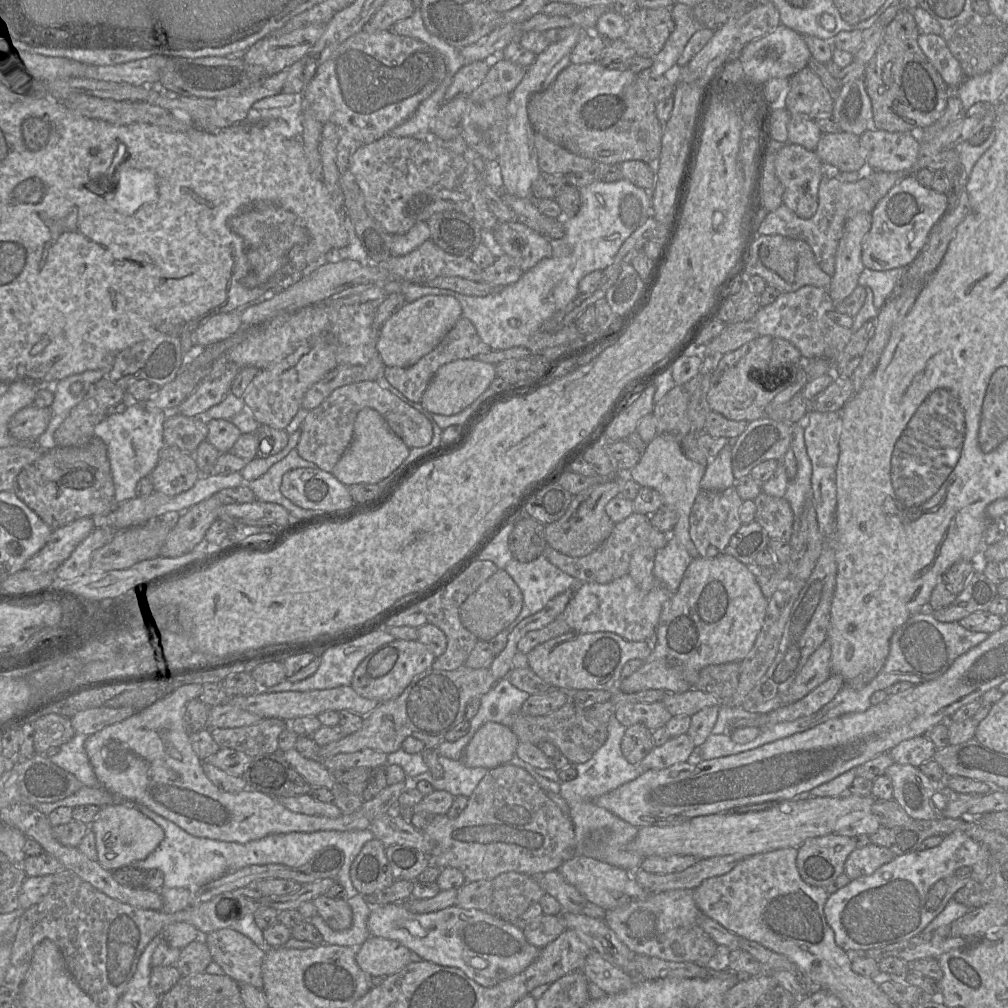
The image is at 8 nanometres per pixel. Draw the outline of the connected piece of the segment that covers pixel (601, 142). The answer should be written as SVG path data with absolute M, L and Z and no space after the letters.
M595 61L568 65L547 89L531 96L527 111L535 132L575 155L605 164L621 164L629 160L656 164L663 134L663 124L655 114L656 104L636 73L628 69L609 69Z

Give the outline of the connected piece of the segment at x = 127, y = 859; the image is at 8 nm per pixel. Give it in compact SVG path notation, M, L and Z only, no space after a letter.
M115 801L101 807L90 829L96 838L98 862L110 872L144 860L165 838L165 832L161 826L140 812L136 805L123 801Z

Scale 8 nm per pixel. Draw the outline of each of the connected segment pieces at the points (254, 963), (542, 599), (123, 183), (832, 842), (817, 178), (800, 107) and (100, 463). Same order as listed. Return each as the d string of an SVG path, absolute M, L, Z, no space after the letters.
M220 929L202 936L207 945L212 961L223 970L224 974L238 984L249 984L262 990L262 964L265 952L259 949L248 937L232 929Z
M544 556L530 562L512 559L504 568L513 578L523 595L522 610L506 628L511 632L524 618L540 611L558 594L566 590L576 591L583 582L563 572Z
M121 167L119 172L121 175L117 191L116 188L112 190L109 200L109 205L114 210L124 215L132 215L143 205L157 199L157 177L153 171Z
M835 833L805 840L797 848L800 877L811 886L825 888L844 873L846 859L855 848L852 838Z
M792 143L786 144L776 153L776 175L784 187L782 202L800 218L811 218L818 208L818 188L822 179L822 163L815 151L809 151Z
M805 67L789 79L789 91L784 105L791 115L803 118L832 118L834 97L820 78Z
M97 438L80 446L56 446L44 451L36 461L18 474L11 490L52 529L83 517L102 518L117 506L107 447Z

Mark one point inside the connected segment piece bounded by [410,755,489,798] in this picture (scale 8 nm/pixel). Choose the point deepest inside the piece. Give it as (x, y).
(458, 779)

